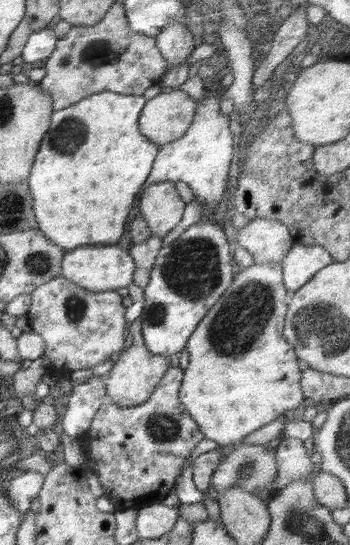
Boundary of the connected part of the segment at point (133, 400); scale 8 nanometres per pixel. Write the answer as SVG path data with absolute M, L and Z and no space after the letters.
M134 320L131 325L131 340L126 349L114 359L115 364L106 376L106 396L109 403L121 407L136 407L143 404L153 394L155 387L161 382L163 375L170 370L168 357L155 355L146 347L145 338L142 336L142 322Z

